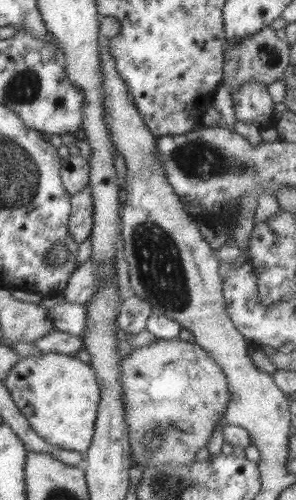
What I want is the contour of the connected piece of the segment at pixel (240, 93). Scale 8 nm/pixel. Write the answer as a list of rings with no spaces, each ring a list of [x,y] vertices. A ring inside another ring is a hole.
[[[261,82],[244,83],[231,96],[236,121],[258,125],[260,129],[274,128],[274,102],[267,85]]]

